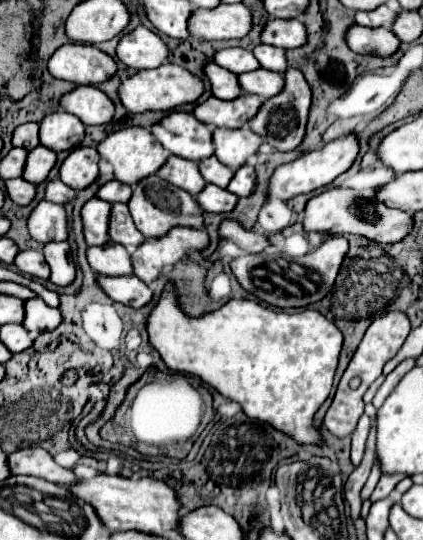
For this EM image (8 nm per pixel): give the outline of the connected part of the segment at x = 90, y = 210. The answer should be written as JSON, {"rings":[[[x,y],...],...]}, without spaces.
{"rings":[[[91,197],[83,209],[81,209],[81,219],[83,219],[83,233],[87,245],[103,245],[107,243],[107,221],[109,221],[109,209],[111,203]]]}

